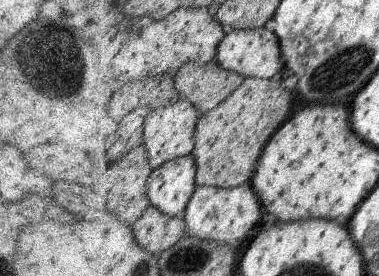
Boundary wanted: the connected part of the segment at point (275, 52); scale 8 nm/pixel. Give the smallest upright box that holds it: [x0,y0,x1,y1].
[217,27,286,79]

